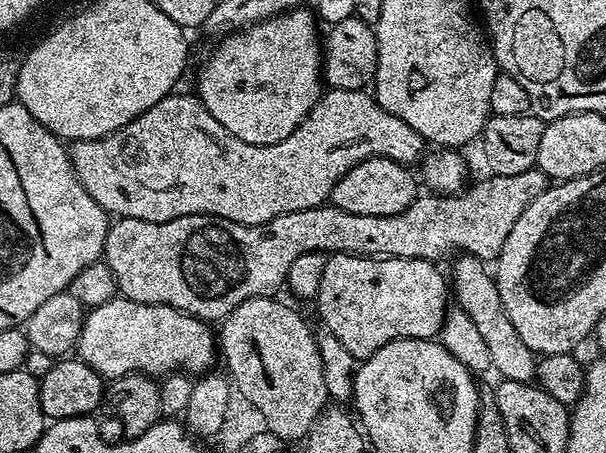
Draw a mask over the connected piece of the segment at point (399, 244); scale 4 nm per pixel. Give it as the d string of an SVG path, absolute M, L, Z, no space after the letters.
M536 167L519 171L519 175L489 175L486 178L486 181L477 181L474 185L472 182L459 193L418 196L411 207L407 207L407 211L399 211L399 215L351 215L335 208L332 203L326 203L303 211L284 213L262 225L244 225L222 217L207 217L203 213L176 217L170 221L122 217L109 226L103 260L115 275L120 296L135 303L175 307L181 313L198 317L200 321L220 323L228 313L235 311L235 307L239 307L239 303L247 303L247 299L280 294L287 271L291 271L291 263L295 263L299 255L356 253L358 257L418 257L437 263L440 257L448 255L449 249L458 249L458 254L492 262L501 254L515 219L519 219L519 215L523 215L529 204L547 188L547 178L545 172Z

